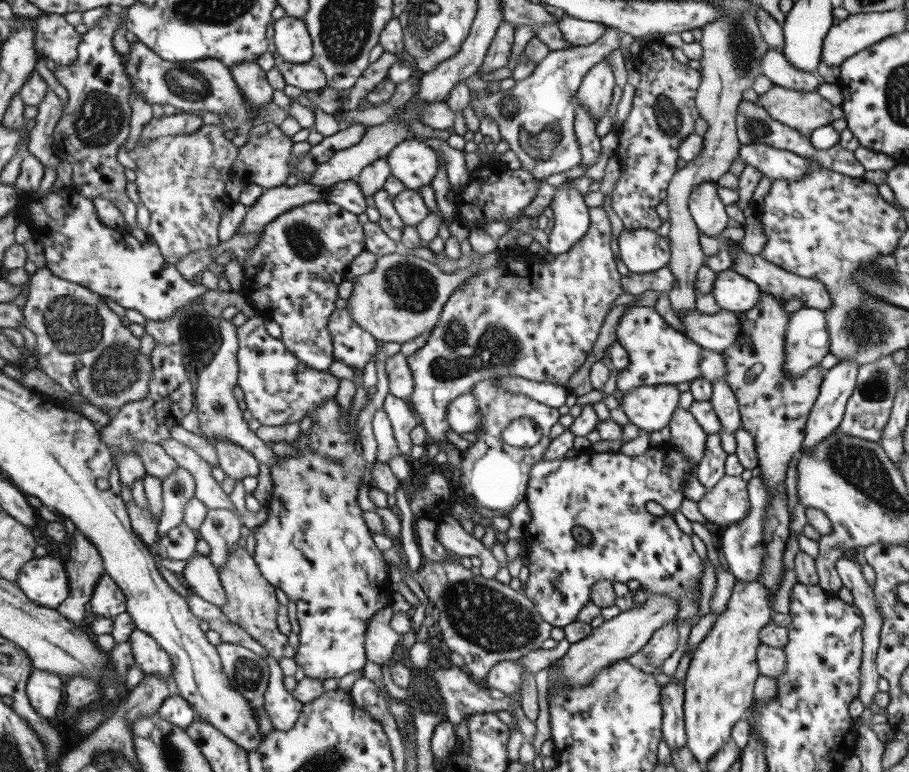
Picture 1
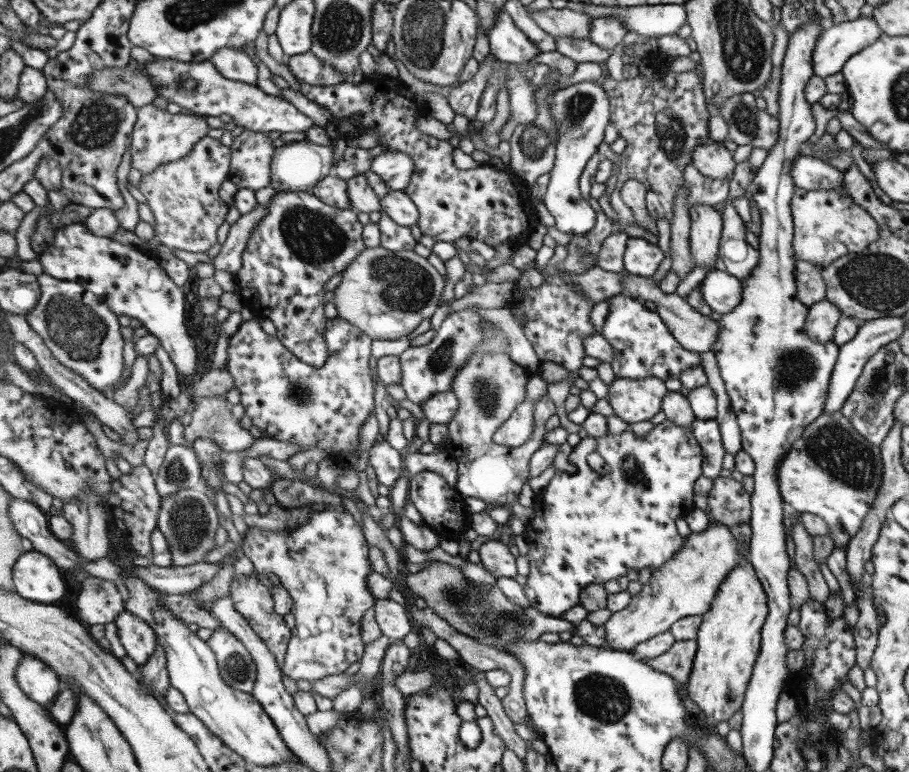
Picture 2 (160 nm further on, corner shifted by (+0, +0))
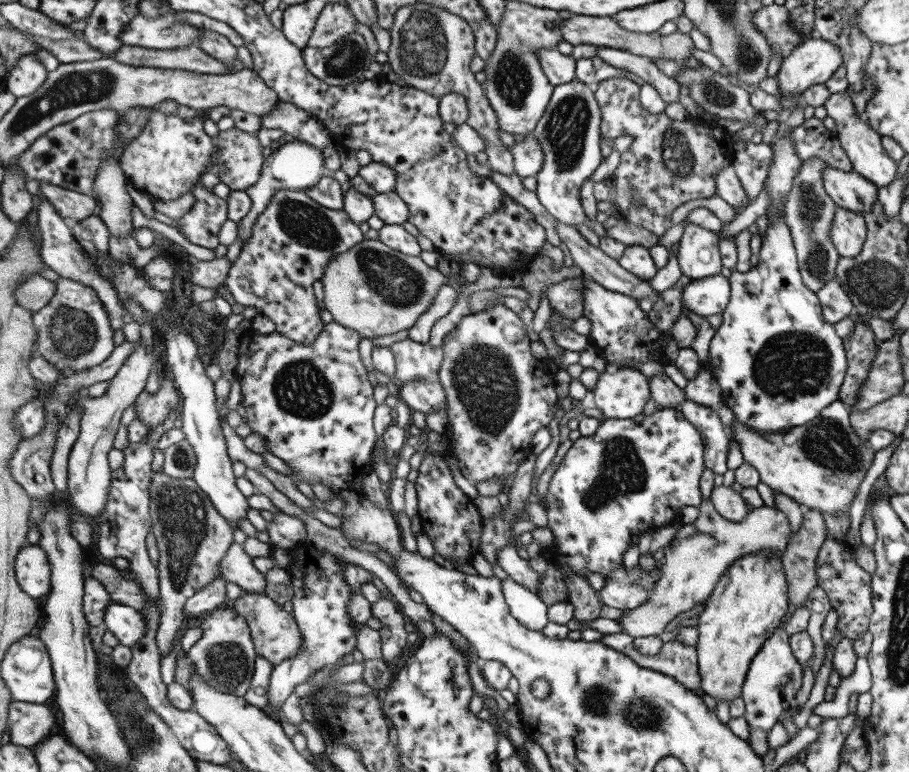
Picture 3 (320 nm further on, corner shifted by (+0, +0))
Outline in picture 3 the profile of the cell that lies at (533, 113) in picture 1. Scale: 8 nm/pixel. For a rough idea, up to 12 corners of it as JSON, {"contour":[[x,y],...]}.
{"contour":[[532,132],[509,148],[514,174],[535,176],[543,153]]}

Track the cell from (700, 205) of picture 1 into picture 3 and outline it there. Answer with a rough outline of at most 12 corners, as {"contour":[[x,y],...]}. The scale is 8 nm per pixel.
{"contour":[[687,224],[676,259],[697,280],[721,270],[717,232]]}

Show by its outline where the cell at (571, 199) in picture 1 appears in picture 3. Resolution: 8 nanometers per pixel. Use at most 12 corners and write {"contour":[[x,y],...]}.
{"contour":[[552,88],[532,130],[543,153],[537,200],[555,221],[585,224],[579,191],[603,159],[593,88]]}

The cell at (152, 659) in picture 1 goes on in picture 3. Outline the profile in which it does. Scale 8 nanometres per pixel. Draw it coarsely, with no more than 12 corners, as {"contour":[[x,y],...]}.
{"contour":[[111,603],[107,630],[133,648],[149,627],[142,611]]}

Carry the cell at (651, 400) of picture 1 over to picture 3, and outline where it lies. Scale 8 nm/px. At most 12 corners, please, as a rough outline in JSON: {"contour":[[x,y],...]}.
{"contour":[[634,368],[606,369],[593,386],[605,419],[642,414],[649,380]]}

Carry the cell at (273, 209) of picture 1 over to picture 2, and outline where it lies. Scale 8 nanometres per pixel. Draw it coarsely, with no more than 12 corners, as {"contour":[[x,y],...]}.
{"contour":[[257,205],[230,227],[214,269],[236,273],[252,230],[268,213]]}

